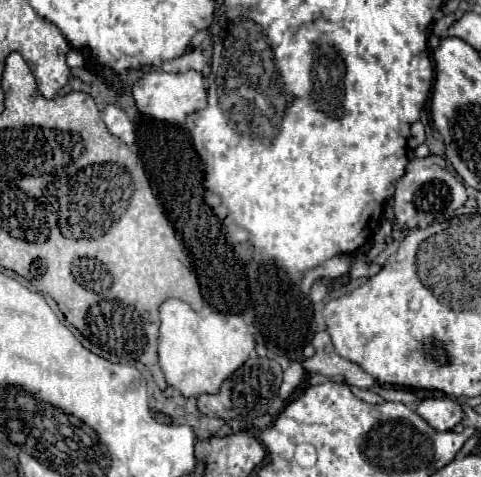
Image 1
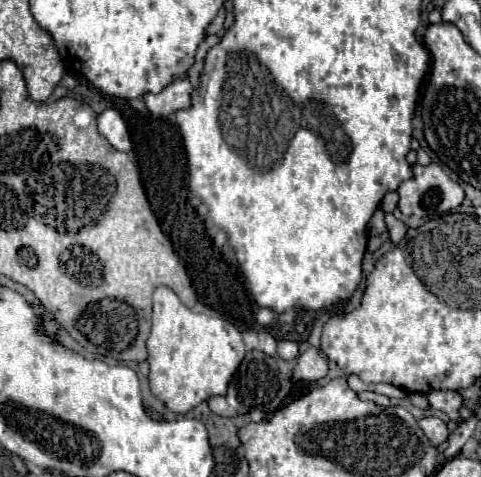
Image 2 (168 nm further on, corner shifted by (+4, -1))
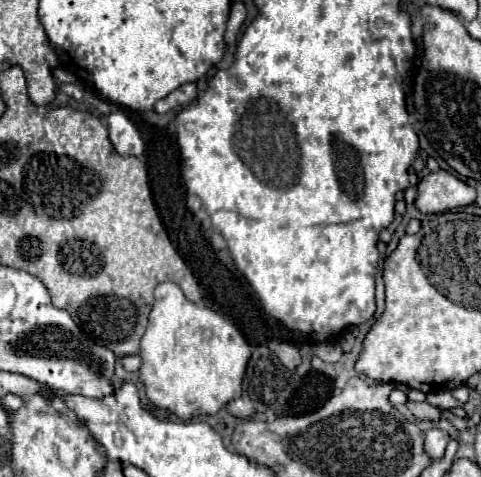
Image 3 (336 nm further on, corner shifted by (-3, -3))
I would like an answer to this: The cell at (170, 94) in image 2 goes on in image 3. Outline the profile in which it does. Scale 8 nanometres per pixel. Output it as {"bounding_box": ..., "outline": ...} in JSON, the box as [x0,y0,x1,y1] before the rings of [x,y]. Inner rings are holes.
{"bounding_box":[154,83,196,113],"outline":[[[186,83],[186,85],[182,85],[182,87],[178,87],[176,91],[172,91],[168,97],[160,99],[160,101],[154,105],[154,109],[156,109],[158,113],[168,113],[168,111],[174,111],[174,109],[178,109],[178,107],[188,105],[188,103],[191,103],[196,98],[196,85],[194,85],[194,83]]]}

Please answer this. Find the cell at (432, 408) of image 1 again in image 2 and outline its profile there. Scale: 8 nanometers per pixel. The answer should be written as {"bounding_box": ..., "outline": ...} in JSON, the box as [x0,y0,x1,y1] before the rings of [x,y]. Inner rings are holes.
{"bounding_box":[419,417,449,445],"outline":[[[425,417],[425,419],[421,419],[419,427],[425,433],[425,437],[431,441],[431,445],[441,445],[449,437],[447,425],[441,419],[437,419],[437,417]]]}

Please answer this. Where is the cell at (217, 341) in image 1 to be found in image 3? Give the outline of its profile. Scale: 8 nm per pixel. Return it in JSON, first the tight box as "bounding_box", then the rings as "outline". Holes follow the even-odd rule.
{"bounding_box":[140,283,251,419],"outline":[[[160,283],[154,291],[154,307],[148,319],[148,329],[140,341],[140,379],[146,387],[148,399],[162,409],[170,409],[180,419],[214,415],[228,401],[240,397],[242,377],[251,357],[251,347],[240,329],[222,312],[204,305],[202,301],[188,301],[174,283]]]}

